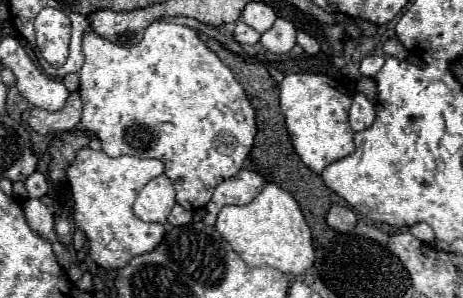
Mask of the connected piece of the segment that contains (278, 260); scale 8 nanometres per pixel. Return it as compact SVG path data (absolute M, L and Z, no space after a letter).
M267 183L249 205L223 207L217 215L215 229L249 267L269 265L289 275L301 275L315 261L311 231L297 201L275 183Z

